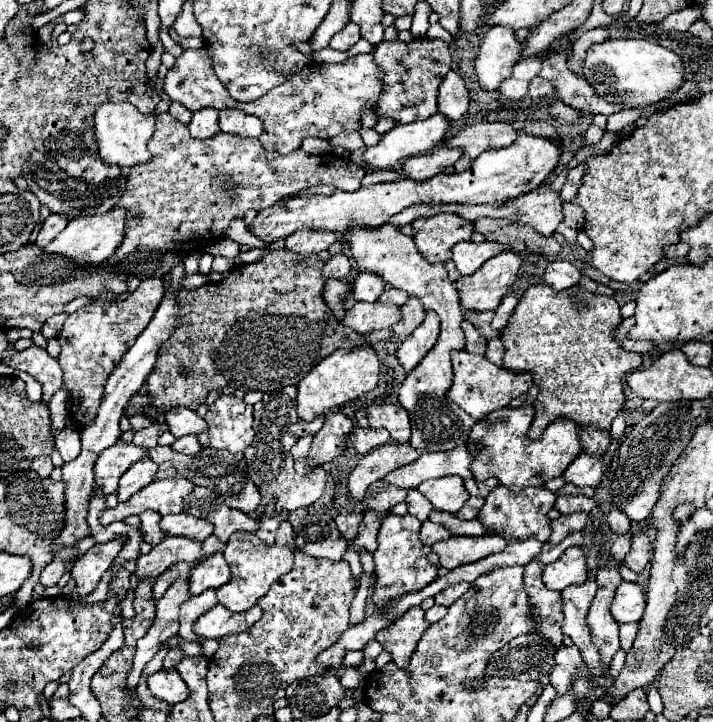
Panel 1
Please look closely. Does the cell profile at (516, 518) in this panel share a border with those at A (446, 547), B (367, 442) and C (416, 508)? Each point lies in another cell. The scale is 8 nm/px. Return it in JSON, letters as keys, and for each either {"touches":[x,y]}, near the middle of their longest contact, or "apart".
{"A":{"touches":[501,535]},"B":"apart","C":"apart"}

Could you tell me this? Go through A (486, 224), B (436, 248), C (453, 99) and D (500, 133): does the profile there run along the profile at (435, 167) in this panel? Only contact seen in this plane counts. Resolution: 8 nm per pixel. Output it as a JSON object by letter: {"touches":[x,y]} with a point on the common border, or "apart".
{"A":"apart","B":"apart","C":"apart","D":{"touches":[453,147]}}

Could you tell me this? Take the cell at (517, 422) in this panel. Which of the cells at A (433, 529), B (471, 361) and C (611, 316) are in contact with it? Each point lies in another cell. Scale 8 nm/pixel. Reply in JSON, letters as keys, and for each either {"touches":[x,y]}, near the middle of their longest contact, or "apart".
{"A":"apart","B":{"touches":[492,411]},"C":{"touches":[548,424]}}

